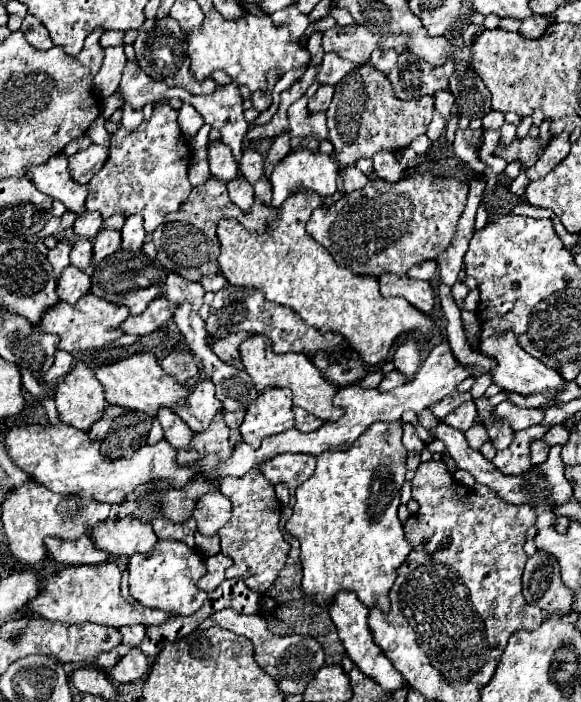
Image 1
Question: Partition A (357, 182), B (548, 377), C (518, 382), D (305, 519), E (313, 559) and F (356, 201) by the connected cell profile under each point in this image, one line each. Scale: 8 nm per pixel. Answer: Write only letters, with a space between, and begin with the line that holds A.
A
B C
D E
F

